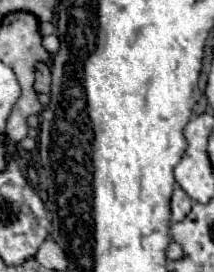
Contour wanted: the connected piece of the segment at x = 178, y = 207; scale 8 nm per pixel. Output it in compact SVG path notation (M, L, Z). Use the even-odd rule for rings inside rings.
M175 185L173 191L173 199L171 199L171 221L183 221L183 217L187 217L187 213L191 211L191 197L187 197L187 193Z

